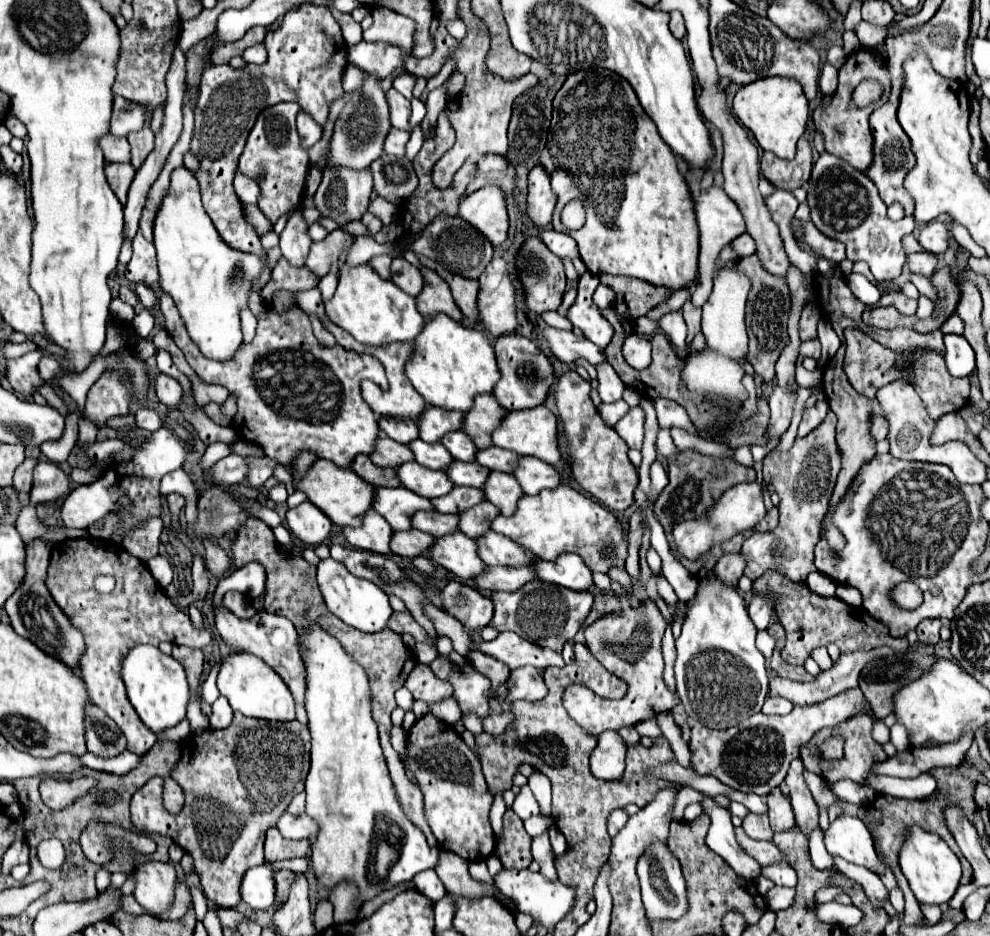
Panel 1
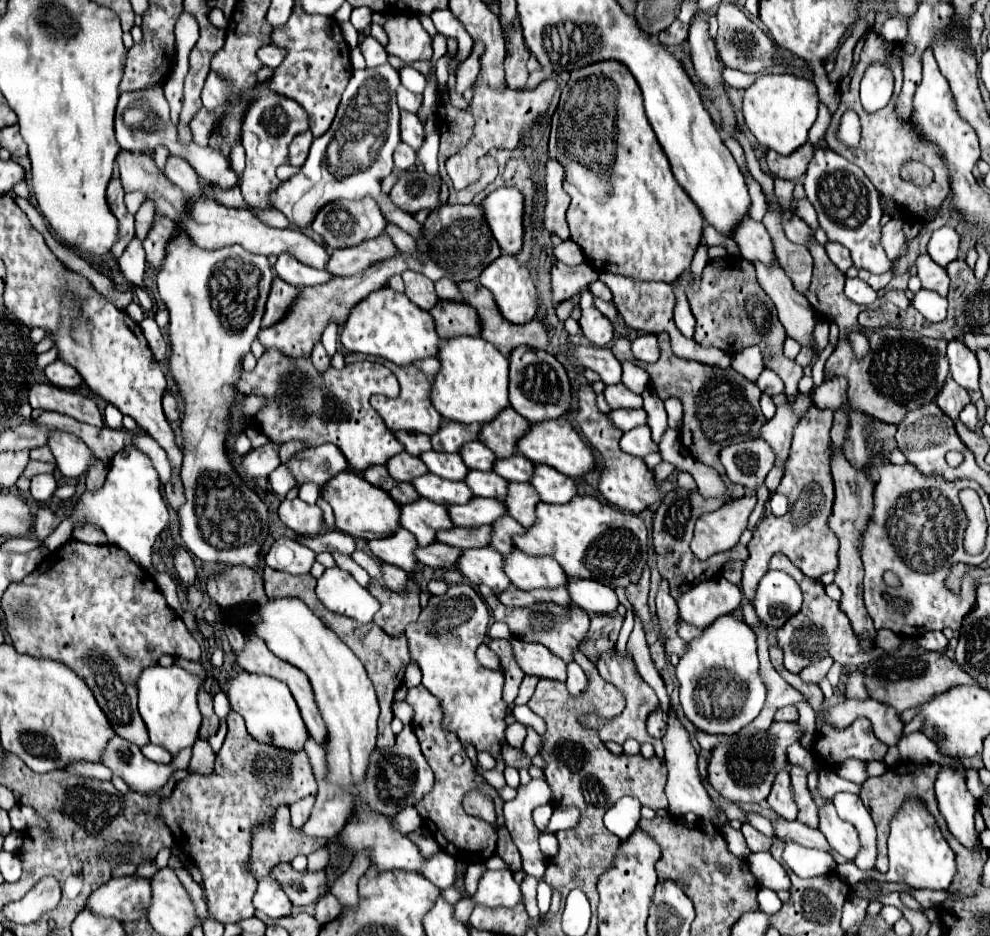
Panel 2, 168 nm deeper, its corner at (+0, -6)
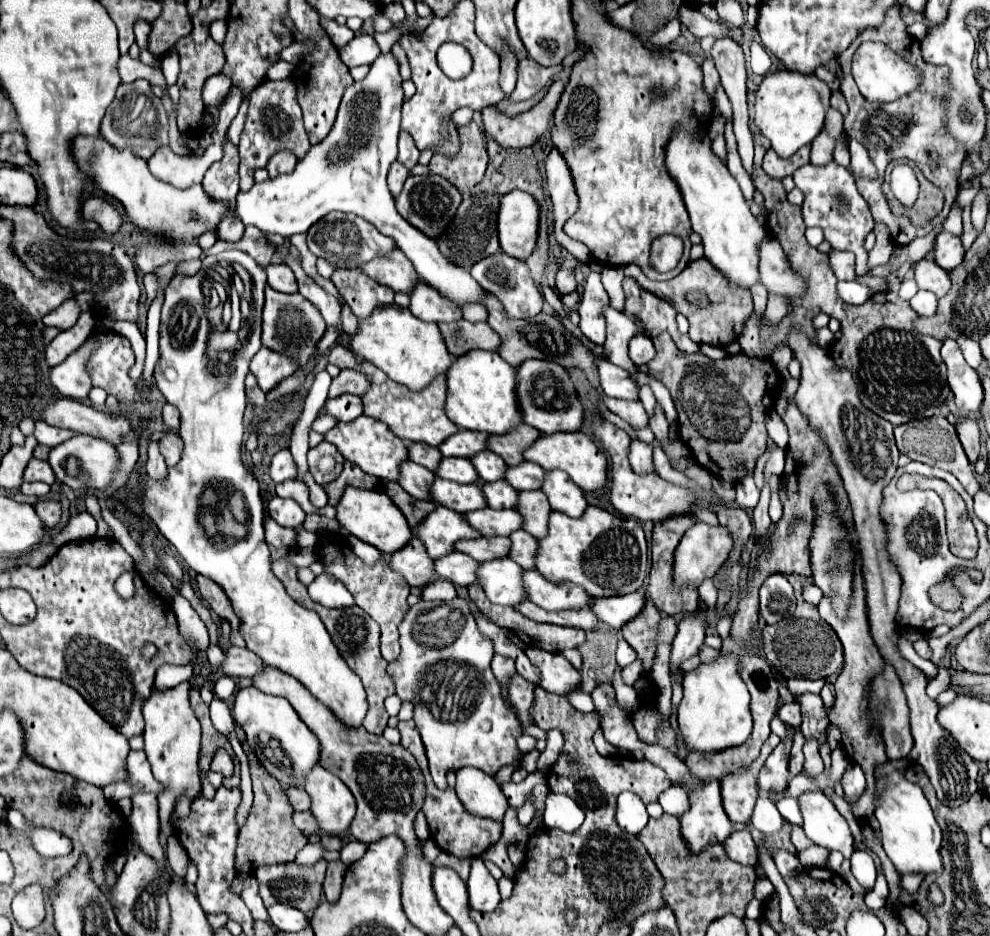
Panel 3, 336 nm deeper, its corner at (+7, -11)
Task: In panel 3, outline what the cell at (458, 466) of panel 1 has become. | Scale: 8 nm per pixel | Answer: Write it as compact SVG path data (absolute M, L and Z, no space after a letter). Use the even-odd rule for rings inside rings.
M506 480L478 482L478 486L490 508L516 508L518 492Z

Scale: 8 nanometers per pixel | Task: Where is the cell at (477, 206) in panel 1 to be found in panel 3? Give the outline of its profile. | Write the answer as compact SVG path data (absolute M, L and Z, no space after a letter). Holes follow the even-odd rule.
M512 190L500 196L498 240L504 254L526 260L536 244L536 230L538 204L530 194Z

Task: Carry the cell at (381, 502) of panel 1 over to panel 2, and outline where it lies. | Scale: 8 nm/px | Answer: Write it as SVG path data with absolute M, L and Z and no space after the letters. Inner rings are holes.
M419 499L415 503L401 507L401 527L411 531L421 547L437 541L437 531L455 527L441 503L431 503L429 499Z

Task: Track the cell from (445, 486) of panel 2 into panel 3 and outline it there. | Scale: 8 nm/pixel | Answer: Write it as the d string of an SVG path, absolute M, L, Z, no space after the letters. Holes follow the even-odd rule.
M436 478L434 484L428 490L430 490L430 500L432 502L436 502L440 506L446 506L446 508L450 508L454 512L460 512L460 514L466 514L466 512L472 512L472 510L478 510L478 508L486 506L484 494L480 492L478 484L462 486L458 482Z

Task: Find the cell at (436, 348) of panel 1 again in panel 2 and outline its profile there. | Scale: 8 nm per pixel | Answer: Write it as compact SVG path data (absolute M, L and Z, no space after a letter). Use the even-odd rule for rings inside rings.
M455 337L441 341L441 371L435 379L431 401L449 421L489 423L509 407L509 361L481 337Z

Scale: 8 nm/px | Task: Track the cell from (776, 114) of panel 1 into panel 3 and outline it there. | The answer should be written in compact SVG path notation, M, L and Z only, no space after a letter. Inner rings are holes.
M798 72L766 74L754 92L754 128L772 142L780 158L790 158L798 148L810 144L824 126L824 114L830 106L830 88L816 76Z

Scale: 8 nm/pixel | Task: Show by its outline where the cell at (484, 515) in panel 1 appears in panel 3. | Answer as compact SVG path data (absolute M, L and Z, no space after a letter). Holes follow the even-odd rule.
M524 530L512 532L510 540L512 540L512 548L508 552L508 558L520 564L522 568L534 568L534 554L538 540L534 536L528 536L528 532Z

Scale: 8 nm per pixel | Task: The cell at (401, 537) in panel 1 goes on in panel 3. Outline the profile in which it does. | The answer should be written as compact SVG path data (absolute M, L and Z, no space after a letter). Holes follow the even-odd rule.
M450 552L448 556L434 560L434 572L458 586L470 586L478 582L476 568L478 568L478 562L460 552Z

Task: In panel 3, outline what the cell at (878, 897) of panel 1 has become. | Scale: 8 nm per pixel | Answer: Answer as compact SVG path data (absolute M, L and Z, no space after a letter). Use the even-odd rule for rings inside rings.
M758 798L754 814L752 814L752 824L760 832L774 834L774 832L780 830L780 824L784 824L784 818L780 816L774 800L770 800L770 798Z

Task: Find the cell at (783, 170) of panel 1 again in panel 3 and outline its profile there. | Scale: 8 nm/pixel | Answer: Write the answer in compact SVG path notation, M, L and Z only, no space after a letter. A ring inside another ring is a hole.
M804 146L804 148L800 148L794 156L790 156L790 158L784 160L784 158L780 158L774 150L768 150L766 156L764 156L762 168L764 168L764 172L766 172L770 178L782 180L782 178L786 178L786 176L792 176L800 166L808 164L808 162L810 162L808 154L810 154L810 146Z

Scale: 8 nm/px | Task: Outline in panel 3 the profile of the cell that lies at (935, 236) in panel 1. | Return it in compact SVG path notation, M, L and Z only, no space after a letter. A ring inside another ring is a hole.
M940 232L936 238L936 248L934 248L934 262L944 268L952 270L964 260L964 248L958 236L950 232Z

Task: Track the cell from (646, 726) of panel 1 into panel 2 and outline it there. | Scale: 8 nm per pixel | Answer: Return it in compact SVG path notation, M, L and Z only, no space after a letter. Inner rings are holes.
M657 707L657 711L653 711L653 713L649 715L649 719L647 719L647 733L649 733L651 737L657 737L657 739L665 733L665 721L663 721L663 711L661 711L661 707Z

